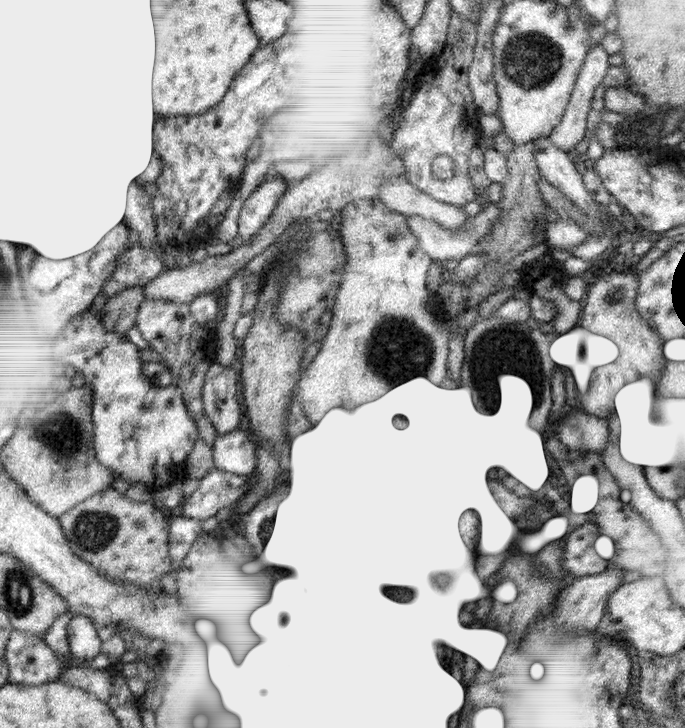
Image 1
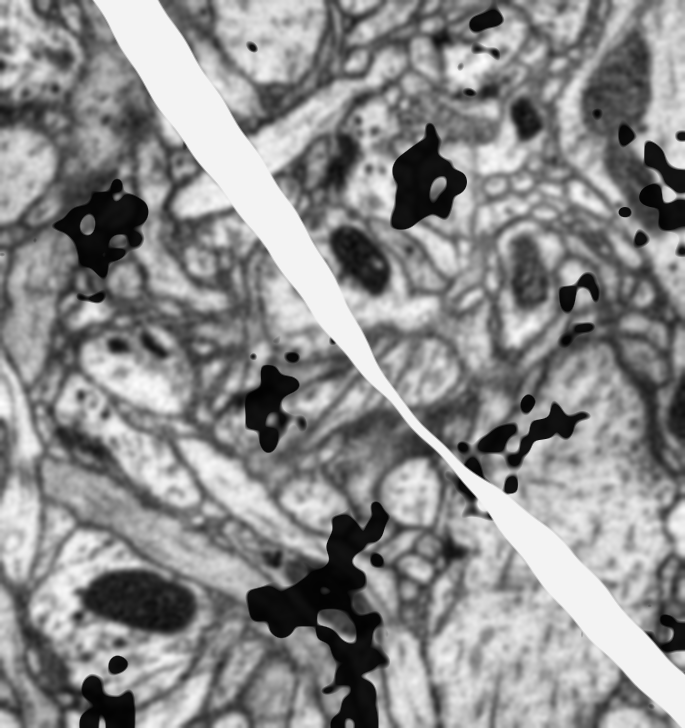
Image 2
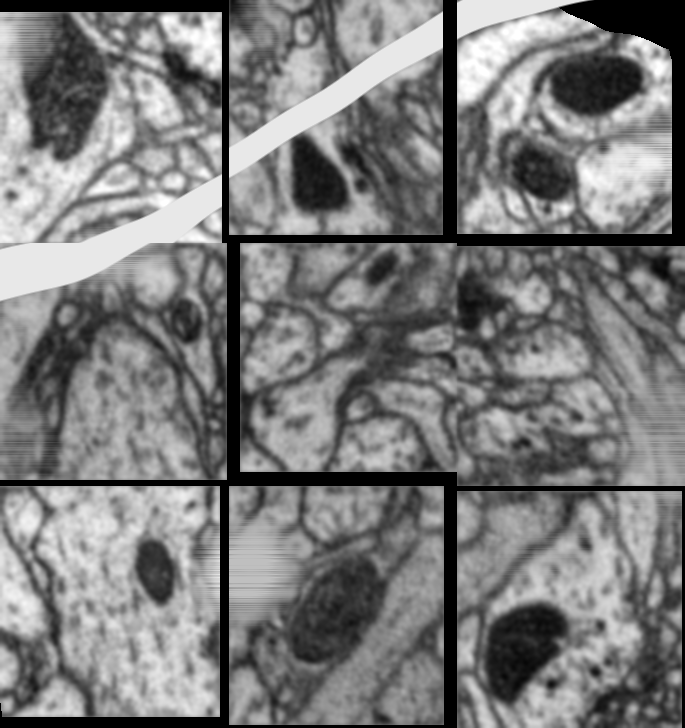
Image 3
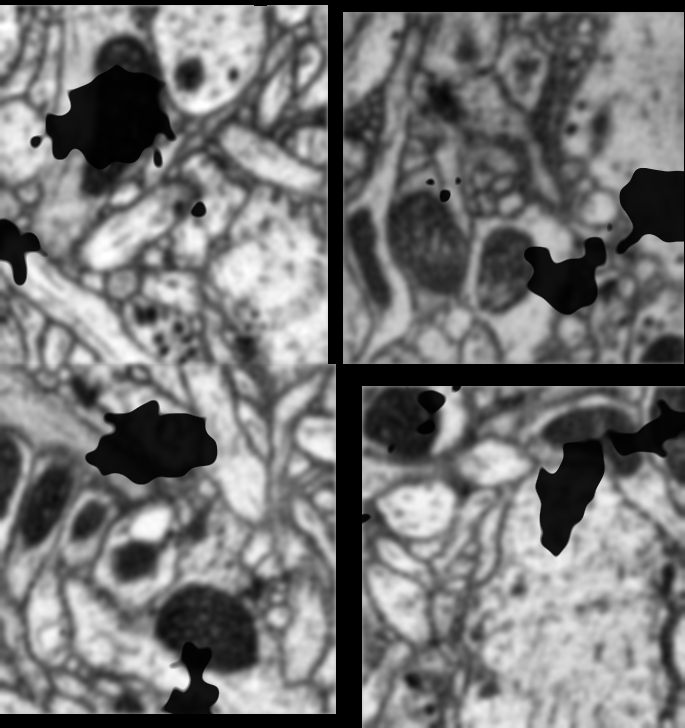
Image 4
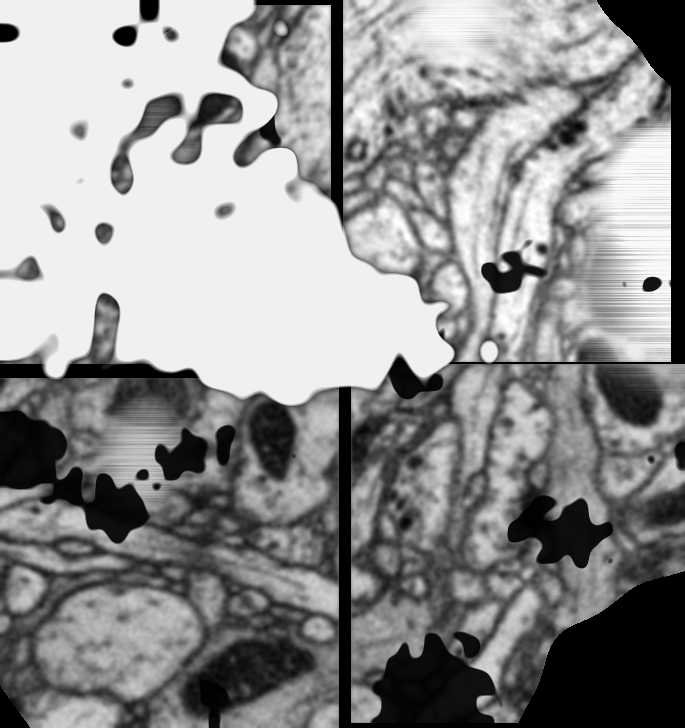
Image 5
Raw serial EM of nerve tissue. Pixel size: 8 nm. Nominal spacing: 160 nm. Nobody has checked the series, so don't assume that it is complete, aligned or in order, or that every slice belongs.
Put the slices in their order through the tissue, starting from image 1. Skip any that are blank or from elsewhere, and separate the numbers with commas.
1, 4, 5, 2, 3

